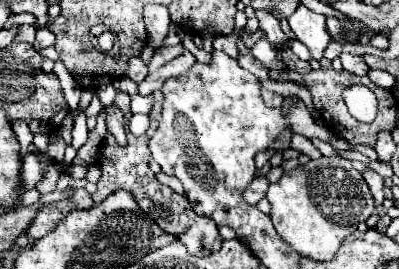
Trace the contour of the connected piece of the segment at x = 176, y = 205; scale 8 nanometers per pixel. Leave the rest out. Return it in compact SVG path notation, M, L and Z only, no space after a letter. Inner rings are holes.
M127 131L127 145L121 147L117 145L115 141L111 141L111 133L105 137L105 141L101 143L99 147L99 169L101 169L101 177L97 181L97 191L91 195L91 199L95 203L101 203L109 193L117 191L117 189L125 189L129 193L133 193L135 201L139 203L139 207L143 209L143 213L147 213L155 223L159 223L159 227L171 235L179 235L183 231L187 231L193 223L201 225L203 223L203 217L195 215L189 201L175 193L171 187L167 185L161 185L157 181L157 177L153 175L153 171L149 169L149 155L147 155L147 143L149 143L149 137L135 137ZM167 191L169 193L169 199L167 199Z

